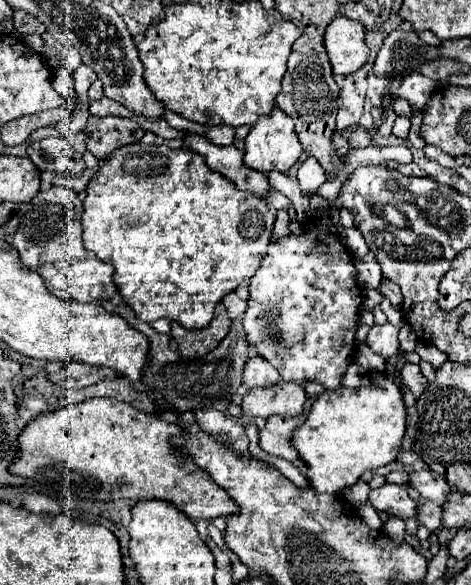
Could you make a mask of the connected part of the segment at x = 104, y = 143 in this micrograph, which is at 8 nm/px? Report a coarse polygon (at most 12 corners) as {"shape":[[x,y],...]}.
{"shape":[[90,116],[88,152],[98,160],[140,142],[144,130],[126,118]]}

